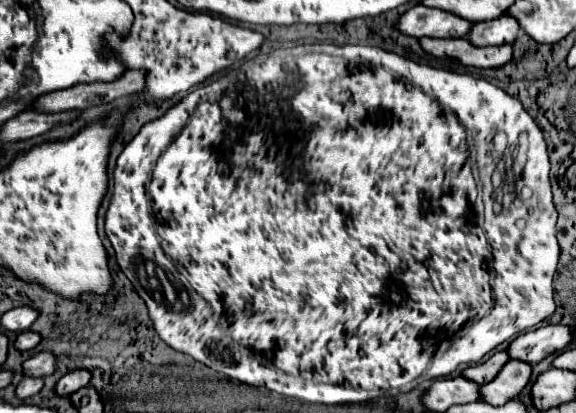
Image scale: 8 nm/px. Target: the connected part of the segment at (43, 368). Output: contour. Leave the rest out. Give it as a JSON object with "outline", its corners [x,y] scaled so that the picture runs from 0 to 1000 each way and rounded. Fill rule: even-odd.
{"outline":[[[71,850],[50,864],[40,879],[40,893],[43,893],[43,908],[71,913],[71,908],[89,908],[95,898],[95,879],[99,879],[99,864],[89,850]]]}

